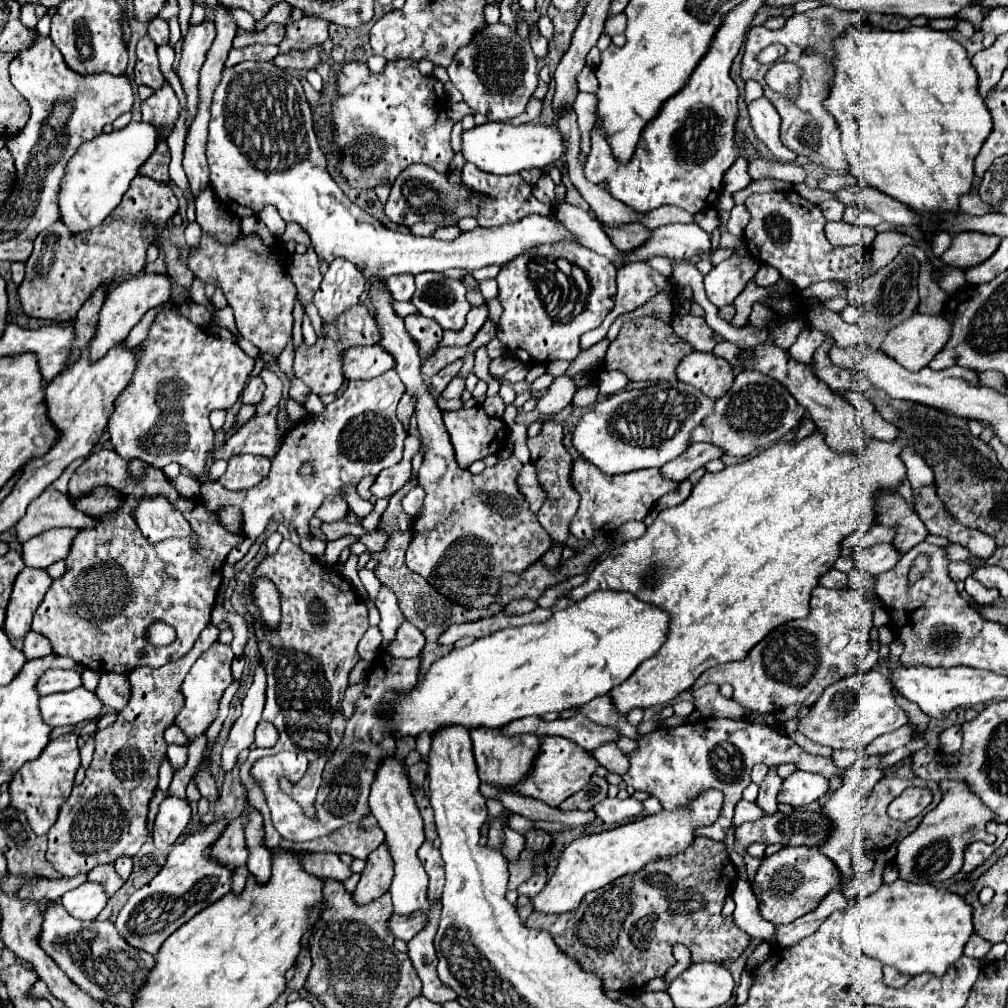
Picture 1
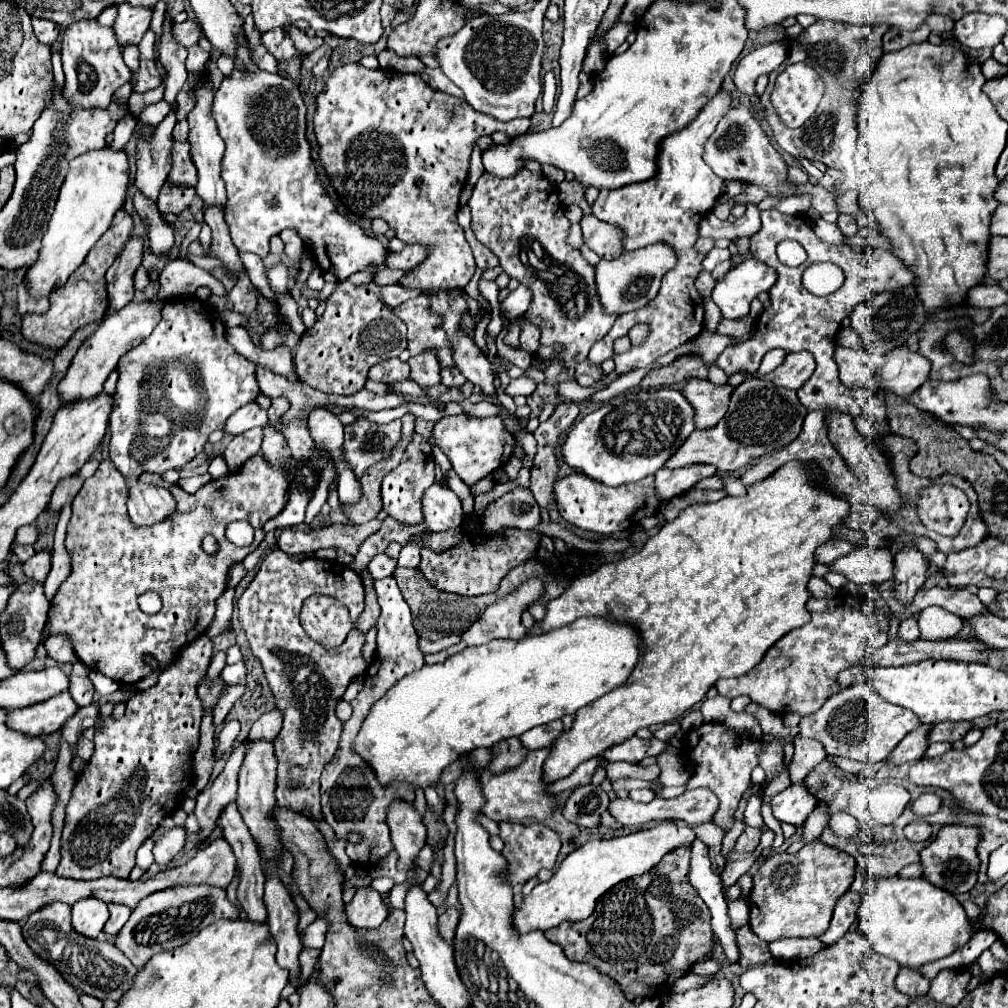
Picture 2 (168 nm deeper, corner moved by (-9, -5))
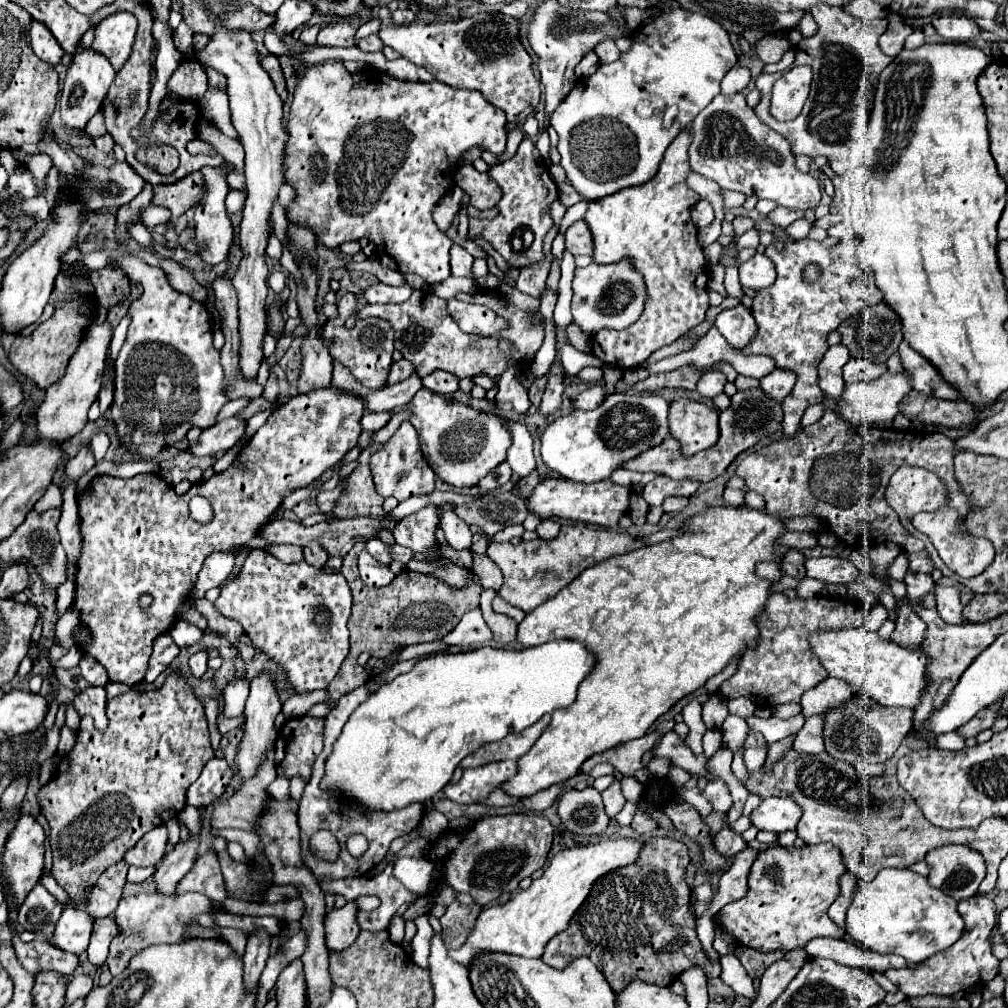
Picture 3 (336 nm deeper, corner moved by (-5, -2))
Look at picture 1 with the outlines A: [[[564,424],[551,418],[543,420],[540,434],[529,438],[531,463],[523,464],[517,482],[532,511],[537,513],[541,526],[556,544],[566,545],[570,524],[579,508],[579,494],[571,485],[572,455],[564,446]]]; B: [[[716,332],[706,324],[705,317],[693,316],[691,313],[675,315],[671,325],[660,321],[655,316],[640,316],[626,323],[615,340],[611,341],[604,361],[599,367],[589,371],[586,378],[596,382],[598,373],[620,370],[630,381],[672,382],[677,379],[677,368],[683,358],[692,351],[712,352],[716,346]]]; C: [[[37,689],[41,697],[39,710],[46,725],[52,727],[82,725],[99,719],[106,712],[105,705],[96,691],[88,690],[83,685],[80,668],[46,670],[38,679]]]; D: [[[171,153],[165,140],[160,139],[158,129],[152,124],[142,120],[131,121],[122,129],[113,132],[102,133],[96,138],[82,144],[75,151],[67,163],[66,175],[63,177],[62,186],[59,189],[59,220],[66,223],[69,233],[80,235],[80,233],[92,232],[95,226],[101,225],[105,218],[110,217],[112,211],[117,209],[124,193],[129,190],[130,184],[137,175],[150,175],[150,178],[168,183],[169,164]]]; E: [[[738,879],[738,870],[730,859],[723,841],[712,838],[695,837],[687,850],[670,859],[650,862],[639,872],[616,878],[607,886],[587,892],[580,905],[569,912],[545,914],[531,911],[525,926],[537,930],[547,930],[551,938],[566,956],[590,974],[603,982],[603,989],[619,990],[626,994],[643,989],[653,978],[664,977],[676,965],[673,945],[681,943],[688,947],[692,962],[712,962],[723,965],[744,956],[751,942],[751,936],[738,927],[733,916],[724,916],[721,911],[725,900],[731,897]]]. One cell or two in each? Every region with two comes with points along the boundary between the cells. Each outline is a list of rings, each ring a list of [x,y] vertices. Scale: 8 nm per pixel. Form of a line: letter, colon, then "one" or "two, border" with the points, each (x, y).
A: two, border (531, 462), (537, 473), (537, 482), (546, 494), (546, 498), (537, 513)
B: two, border (671, 325), (672, 329), (687, 341), (693, 350)
C: two, border (82, 685), (68, 691), (50, 693), (41, 697)
D: two, border (162, 140), (139, 168), (139, 174)
E: one

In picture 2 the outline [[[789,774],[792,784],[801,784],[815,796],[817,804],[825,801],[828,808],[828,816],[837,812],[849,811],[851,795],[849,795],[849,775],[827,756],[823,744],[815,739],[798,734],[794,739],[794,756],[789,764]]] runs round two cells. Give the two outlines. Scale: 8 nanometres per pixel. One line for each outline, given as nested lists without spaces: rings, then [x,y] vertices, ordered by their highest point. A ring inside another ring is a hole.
[[[798,734],[794,739],[794,756],[788,767],[792,784],[802,783],[809,772],[826,758],[828,756],[823,744]]]
[[[828,757],[818,763],[800,784],[815,796],[817,804],[825,801],[828,816],[832,816],[837,812],[849,811],[851,795],[847,781],[849,775]]]

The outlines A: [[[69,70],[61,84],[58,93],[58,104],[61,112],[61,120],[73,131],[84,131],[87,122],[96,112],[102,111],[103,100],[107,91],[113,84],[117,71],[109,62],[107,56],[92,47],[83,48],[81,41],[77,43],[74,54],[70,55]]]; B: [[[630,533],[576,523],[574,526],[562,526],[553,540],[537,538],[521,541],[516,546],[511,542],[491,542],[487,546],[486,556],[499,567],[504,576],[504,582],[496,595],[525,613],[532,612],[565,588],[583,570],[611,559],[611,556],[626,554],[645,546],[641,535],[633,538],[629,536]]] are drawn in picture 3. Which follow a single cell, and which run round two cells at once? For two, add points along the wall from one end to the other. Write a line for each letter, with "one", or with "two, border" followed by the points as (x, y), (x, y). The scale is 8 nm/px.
A: one
B: one

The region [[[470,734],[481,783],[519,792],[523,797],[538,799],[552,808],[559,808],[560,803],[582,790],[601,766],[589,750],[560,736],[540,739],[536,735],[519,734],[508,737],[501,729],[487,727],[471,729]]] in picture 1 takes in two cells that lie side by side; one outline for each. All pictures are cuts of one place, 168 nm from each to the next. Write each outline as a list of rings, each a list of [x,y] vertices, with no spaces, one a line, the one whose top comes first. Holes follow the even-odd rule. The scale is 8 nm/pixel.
[[[487,727],[471,729],[470,734],[481,783],[491,784],[491,786],[503,789],[516,787],[518,783],[526,780],[526,777],[533,770],[534,759],[539,754],[539,748],[541,748],[540,737],[530,734],[508,737],[502,733],[501,729],[487,729]]]
[[[545,736],[541,739],[541,748],[534,759],[533,770],[529,776],[523,782],[518,783],[518,786],[507,789],[519,792],[523,797],[538,799],[552,808],[559,808],[560,803],[575,792],[582,790],[587,782],[590,782],[598,766],[601,766],[598,760],[578,743],[560,736]]]

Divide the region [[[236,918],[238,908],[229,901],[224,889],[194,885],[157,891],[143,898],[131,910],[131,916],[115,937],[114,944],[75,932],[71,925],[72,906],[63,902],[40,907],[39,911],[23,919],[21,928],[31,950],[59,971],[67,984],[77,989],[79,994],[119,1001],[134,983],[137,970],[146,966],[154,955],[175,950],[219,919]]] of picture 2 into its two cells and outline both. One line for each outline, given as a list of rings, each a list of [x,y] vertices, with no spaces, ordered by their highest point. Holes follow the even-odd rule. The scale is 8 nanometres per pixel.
[[[194,885],[157,891],[131,910],[131,916],[115,937],[115,947],[140,970],[162,951],[175,950],[198,935],[199,931],[219,919],[235,920],[238,908],[229,901],[224,889]]]
[[[48,903],[23,919],[22,934],[31,950],[48,961],[59,971],[67,984],[77,989],[79,994],[86,994],[100,1000],[119,1001],[134,983],[137,970],[131,961],[110,941],[98,941],[79,935],[71,925],[72,906],[68,903]]]

